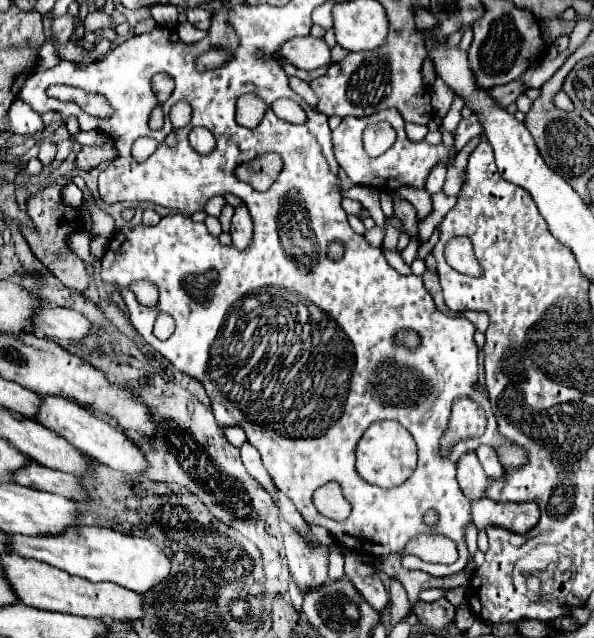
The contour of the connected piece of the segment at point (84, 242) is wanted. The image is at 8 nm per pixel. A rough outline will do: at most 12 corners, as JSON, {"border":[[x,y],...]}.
{"border":[[70,234],[70,250],[92,264],[90,234]]}

